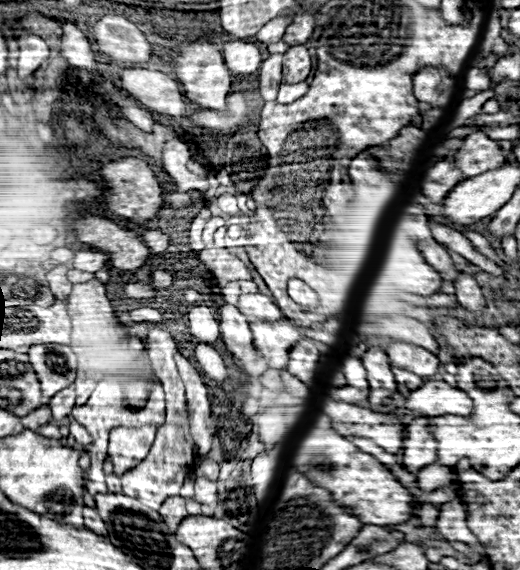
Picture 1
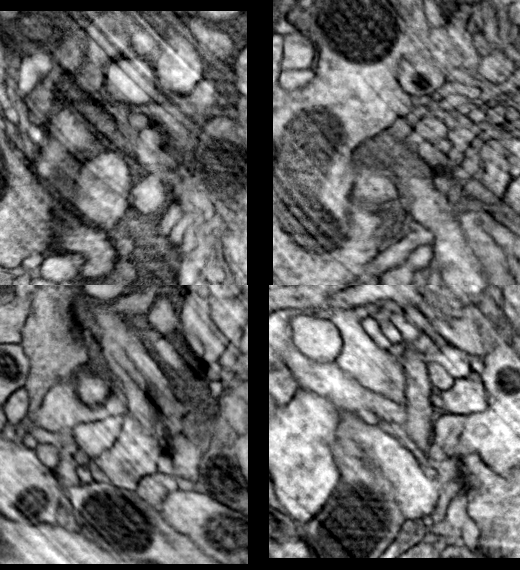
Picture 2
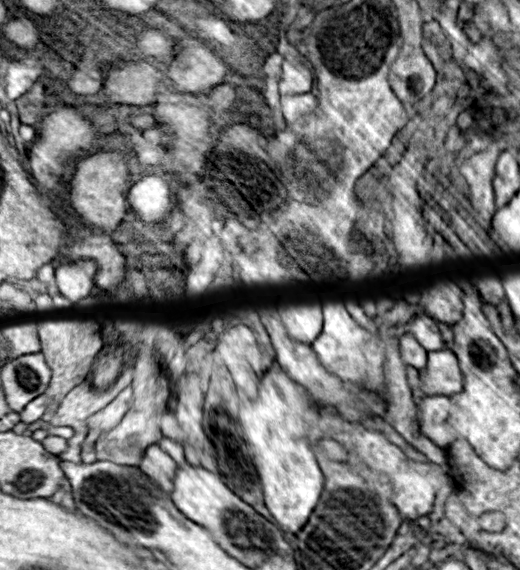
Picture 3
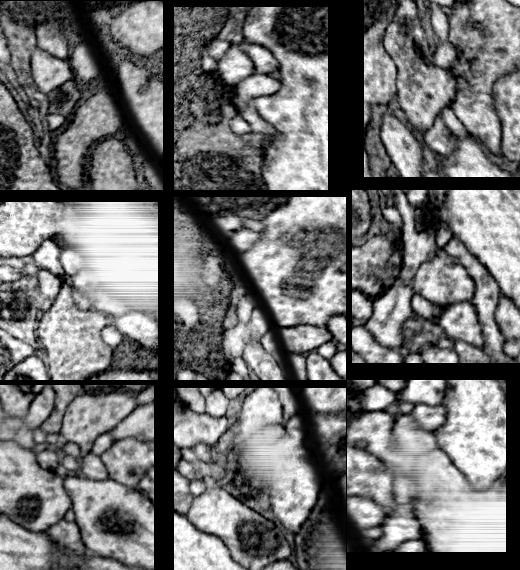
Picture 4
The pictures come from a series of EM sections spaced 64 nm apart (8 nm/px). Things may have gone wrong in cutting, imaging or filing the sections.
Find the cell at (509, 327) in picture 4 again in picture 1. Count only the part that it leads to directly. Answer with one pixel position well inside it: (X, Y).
(471, 298)

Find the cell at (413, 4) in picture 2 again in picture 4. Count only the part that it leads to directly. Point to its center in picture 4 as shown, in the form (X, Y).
(423, 87)

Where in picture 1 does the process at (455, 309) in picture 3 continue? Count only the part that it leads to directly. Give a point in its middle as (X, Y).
(406, 329)

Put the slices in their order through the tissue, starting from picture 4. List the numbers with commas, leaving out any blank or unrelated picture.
4, 3, 2, 1

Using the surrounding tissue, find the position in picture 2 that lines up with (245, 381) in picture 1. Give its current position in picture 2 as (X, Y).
(204, 366)

